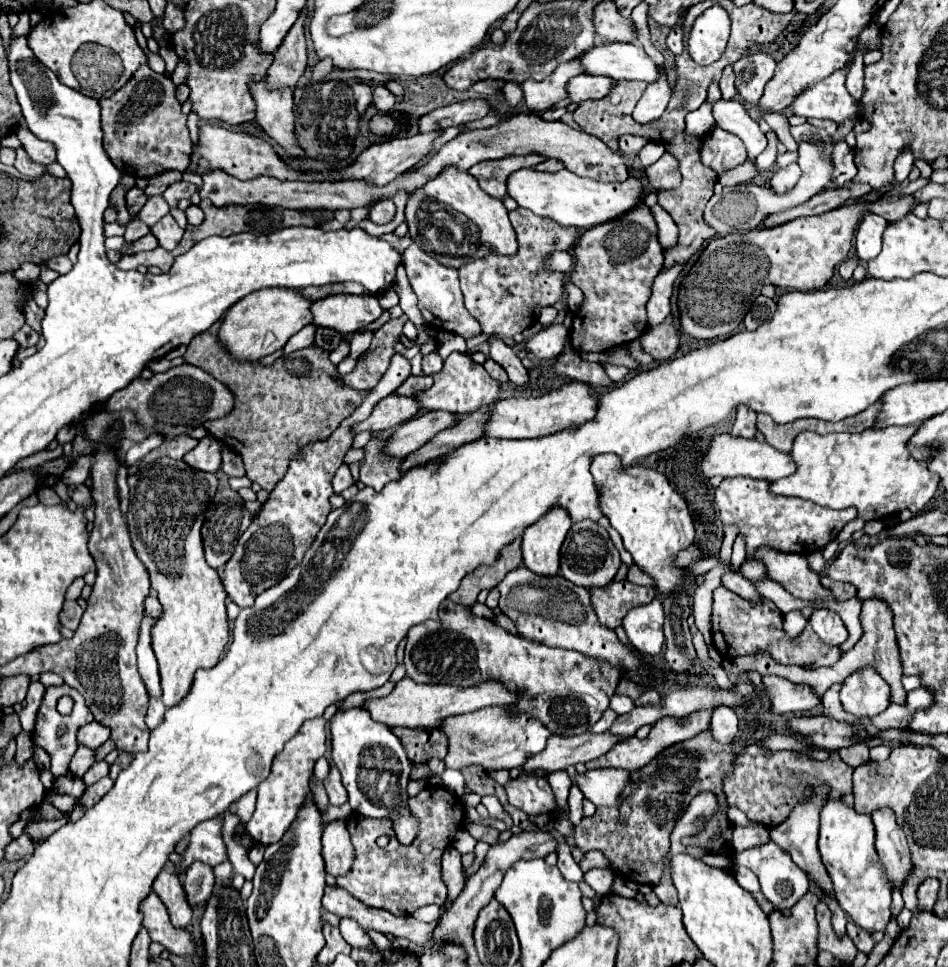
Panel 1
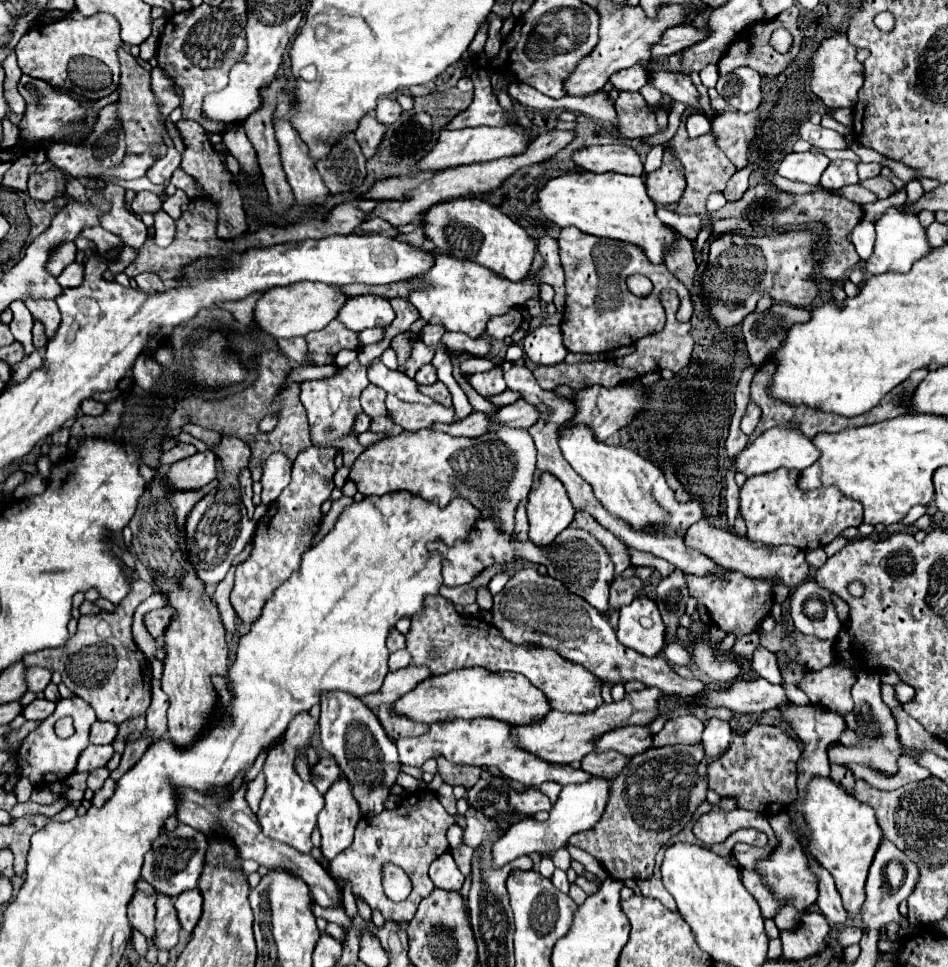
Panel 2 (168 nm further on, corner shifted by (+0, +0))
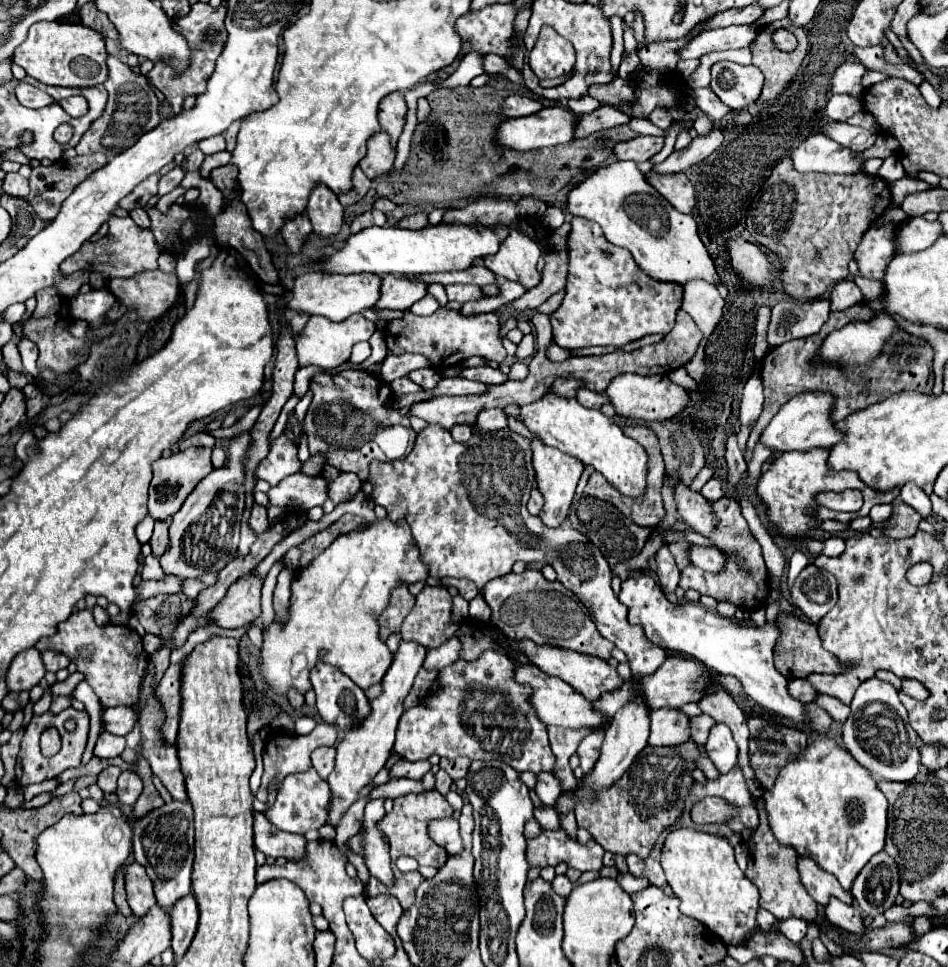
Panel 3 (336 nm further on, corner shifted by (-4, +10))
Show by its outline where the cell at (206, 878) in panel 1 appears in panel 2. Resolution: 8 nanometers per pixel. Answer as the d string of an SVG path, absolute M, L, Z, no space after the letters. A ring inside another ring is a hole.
M192 888L188 892L182 892L178 898L176 898L176 910L178 910L178 918L180 918L180 924L182 924L182 930L186 934L190 934L200 918L200 912L202 912L202 896L200 896L200 890L198 888Z

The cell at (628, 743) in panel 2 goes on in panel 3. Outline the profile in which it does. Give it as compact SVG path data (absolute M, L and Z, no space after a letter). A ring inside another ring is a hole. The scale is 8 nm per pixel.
M652 710L650 720L650 746L678 746L690 740L690 716L686 716L682 710Z

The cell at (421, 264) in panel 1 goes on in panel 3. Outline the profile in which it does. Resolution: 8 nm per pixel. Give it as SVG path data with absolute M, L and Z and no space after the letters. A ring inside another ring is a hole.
M472 284L446 286L446 294L448 294L448 300L458 300L458 302L468 302L468 300L482 298L480 286L472 286Z

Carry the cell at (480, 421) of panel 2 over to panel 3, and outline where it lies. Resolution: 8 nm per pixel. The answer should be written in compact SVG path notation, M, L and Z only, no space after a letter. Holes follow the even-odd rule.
M492 408L492 410L484 410L478 414L478 430L484 432L496 432L496 430L504 430L508 426L508 416L504 414L502 408Z

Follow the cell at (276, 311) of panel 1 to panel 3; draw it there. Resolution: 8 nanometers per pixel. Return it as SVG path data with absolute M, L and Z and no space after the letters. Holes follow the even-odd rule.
M308 272L308 274L302 274L302 276L296 278L288 308L294 310L294 312L320 314L320 316L330 318L332 322L342 322L342 320L350 318L352 314L374 308L378 298L380 298L380 286L382 286L382 278L378 274L320 274L320 272Z

